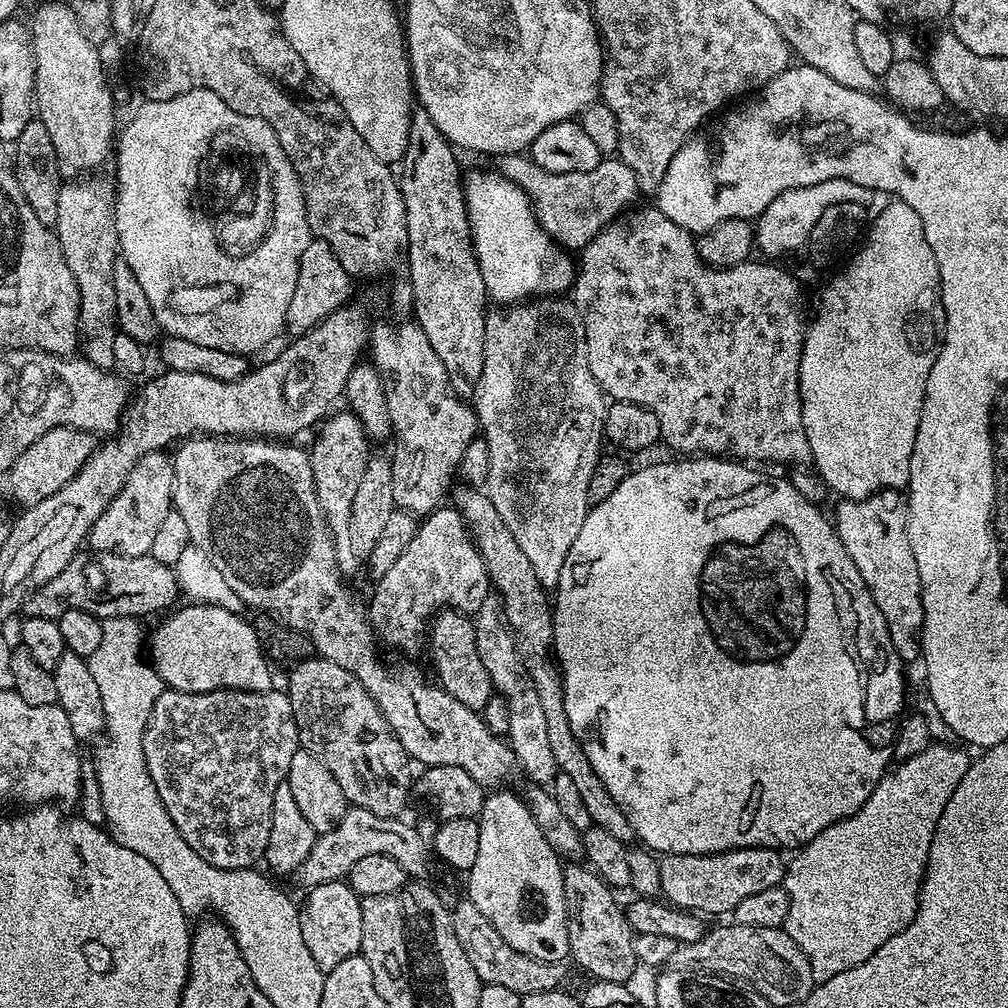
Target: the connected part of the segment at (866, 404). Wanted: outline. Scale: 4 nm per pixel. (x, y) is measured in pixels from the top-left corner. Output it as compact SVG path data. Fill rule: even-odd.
M891 202L880 213L875 213L870 224L870 231L859 252L851 257L850 263L843 270L837 271L832 281L824 288L820 296L820 309L816 312L816 321L811 321L804 338L804 349L800 355L800 405L802 406L802 426L806 430L806 438L810 442L812 464L829 489L837 492L837 497L845 500L865 500L867 496L875 496L885 490L907 489L910 479L910 454L914 450L914 442L918 434L918 422L922 418L922 406L926 394L926 378L930 378L930 366L940 353L940 345L944 334L944 307L940 293L940 275L938 262L934 258L934 250L930 250L930 242L926 242L926 234L922 226L922 218L910 206L899 202Z

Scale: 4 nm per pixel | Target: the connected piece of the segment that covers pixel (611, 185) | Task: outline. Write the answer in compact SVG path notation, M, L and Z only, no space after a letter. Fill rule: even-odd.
M524 154L501 156L498 164L500 175L515 182L528 195L532 211L544 227L544 233L565 250L583 250L602 229L621 214L627 213L633 207L631 204L635 202L636 196L641 195L634 170L630 170L630 166L626 166L619 158L601 159L594 170L574 174L547 172Z

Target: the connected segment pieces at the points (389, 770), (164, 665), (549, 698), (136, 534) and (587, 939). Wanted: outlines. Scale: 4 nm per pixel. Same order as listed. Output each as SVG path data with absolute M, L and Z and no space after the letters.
M323 658L304 660L289 672L292 673L288 676L286 695L293 707L299 747L314 754L314 758L318 758L318 762L322 762L322 766L326 766L326 770L334 774L349 805L365 808L379 816L403 817L404 807L408 804L408 791L412 788L413 765L408 751L398 742L392 727L380 713L380 707L374 702L374 698L370 698L362 682L354 678L350 670Z
M192 602L187 606L181 612L173 611L173 616L150 636L150 663L171 691L213 692L219 688L273 691L273 669L260 649L255 627L249 621L247 624L243 615L215 608L213 604Z
M461 486L455 489L454 506L462 514L468 527L468 534L476 543L478 554L482 554L482 562L488 571L488 583L500 597L500 607L510 630L516 636L516 649L530 670L530 678L534 678L534 686L538 686L538 698L542 702L542 711L546 717L546 734L550 741L550 750L554 754L554 762L562 774L568 775L582 797L582 803L590 814L593 825L614 834L622 843L631 845L636 840L636 831L630 826L626 814L610 798L610 790L602 786L602 778L594 774L594 766L590 766L590 758L582 750L578 738L574 738L574 730L570 730L570 722L566 718L564 705L564 678L560 665L554 655L552 642L552 609L549 593L538 582L538 574L534 574L534 566L526 559L522 546L510 534L506 522L502 522L502 514L494 510L494 502L490 502L487 491L479 487Z
M161 450L151 452L142 457L130 470L122 490L114 499L108 503L108 509L100 515L91 528L88 529L87 547L92 547L96 554L118 554L119 556L134 556L137 554L148 554L152 551L154 534L158 534L158 526L162 522L166 511L166 501L171 497L172 485L174 483L173 461L167 451Z
M565 863L563 870L564 897L571 909L568 921L571 959L576 959L596 980L615 984L631 981L631 976L638 971L632 941L634 933L628 924L625 909L622 904L620 908L619 902L616 901L617 893L605 884L597 872L583 863Z

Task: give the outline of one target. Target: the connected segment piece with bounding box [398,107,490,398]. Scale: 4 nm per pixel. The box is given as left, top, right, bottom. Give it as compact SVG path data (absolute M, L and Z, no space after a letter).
M417 107L412 113L410 138L402 161L404 173L399 173L398 176L400 193L404 195L406 206L408 227L406 276L412 285L412 312L415 323L420 325L426 338L430 338L434 354L442 358L442 366L446 366L450 386L457 396L468 398L475 393L482 378L484 317L490 301L486 282L482 278L482 270L472 250L472 227L468 221L468 204L464 201L464 180L462 172L460 176L460 164L456 161L456 155L458 152L454 145L440 133L438 126L434 126L434 118L430 118L430 114L426 114L424 108Z

